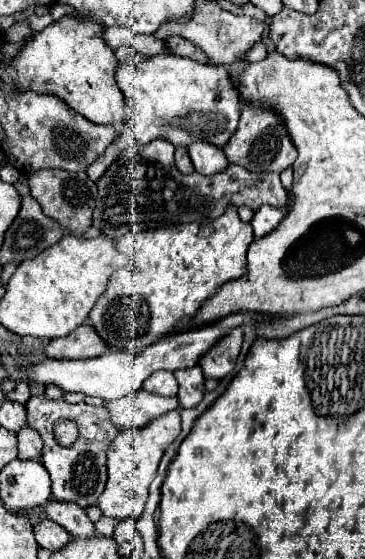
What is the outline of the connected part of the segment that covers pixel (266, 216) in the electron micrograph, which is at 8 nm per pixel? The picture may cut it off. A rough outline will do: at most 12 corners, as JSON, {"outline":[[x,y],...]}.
{"outline":[[262,206],[252,220],[254,240],[274,232],[286,210]]}

